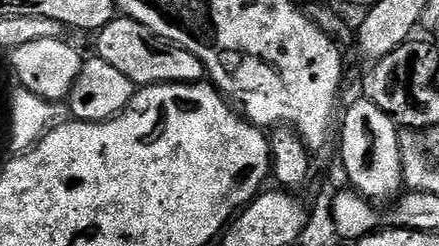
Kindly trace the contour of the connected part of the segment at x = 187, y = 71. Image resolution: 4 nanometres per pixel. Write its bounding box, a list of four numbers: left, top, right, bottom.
[98,16,207,87]

